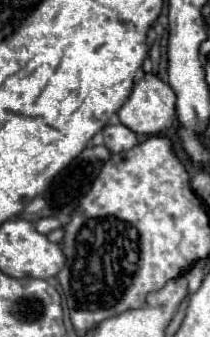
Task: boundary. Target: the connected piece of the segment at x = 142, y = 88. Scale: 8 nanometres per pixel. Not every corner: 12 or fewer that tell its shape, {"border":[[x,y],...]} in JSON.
{"border":[[147,73],[119,119],[137,135],[175,121],[175,93]]}

